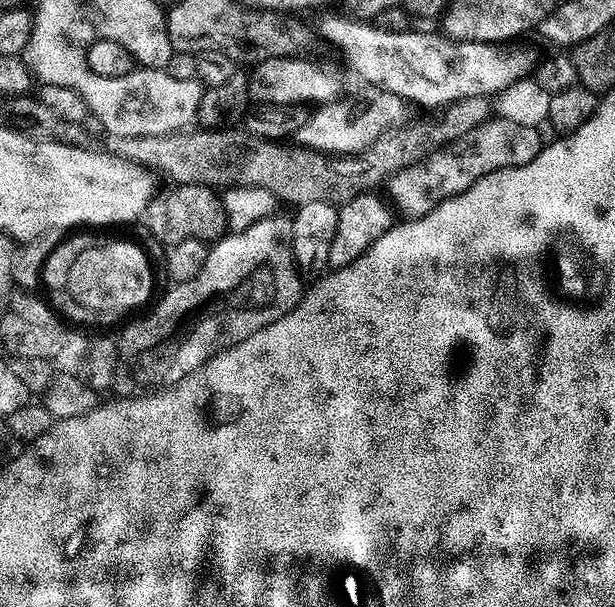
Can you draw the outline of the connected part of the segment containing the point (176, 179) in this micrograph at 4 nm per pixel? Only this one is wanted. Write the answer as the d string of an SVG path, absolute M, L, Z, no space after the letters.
M488 97L459 99L438 108L434 117L421 117L410 125L405 123L390 129L375 139L373 146L356 155L324 155L302 148L290 153L274 141L251 139L237 127L205 127L200 130L202 133L178 131L167 135L125 137L125 153L120 159L154 175L162 173L173 185L250 185L271 191L278 202L285 204L286 201L290 207L303 203L331 203L340 207L361 193L380 190L380 185L382 188L397 173L427 159L435 151L446 149L469 131L475 131L475 127L490 120L489 104Z

